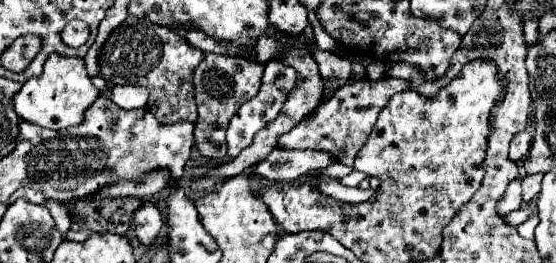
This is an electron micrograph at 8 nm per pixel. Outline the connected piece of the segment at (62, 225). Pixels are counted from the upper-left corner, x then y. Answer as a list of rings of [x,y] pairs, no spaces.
[[[47,200],[45,206],[49,208],[55,224],[57,224],[57,230],[61,232],[63,240],[67,240],[67,230],[69,230],[69,224],[71,224],[71,216],[67,216],[67,212],[63,212],[63,208],[59,208],[59,202],[53,202],[53,200]]]

